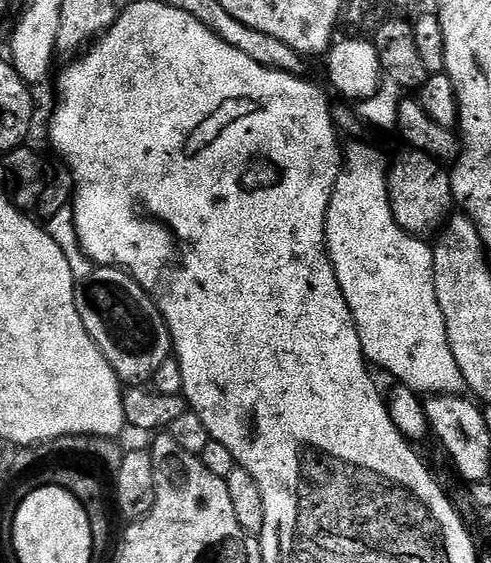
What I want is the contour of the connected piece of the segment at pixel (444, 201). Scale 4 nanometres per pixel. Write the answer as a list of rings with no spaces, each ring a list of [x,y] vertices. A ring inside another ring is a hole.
[[[407,148],[401,151],[401,154],[390,162],[388,171],[390,208],[394,212],[394,220],[407,234],[427,239],[428,234],[435,235],[453,213],[452,176],[449,167],[439,158],[431,158],[426,156],[426,152]]]

